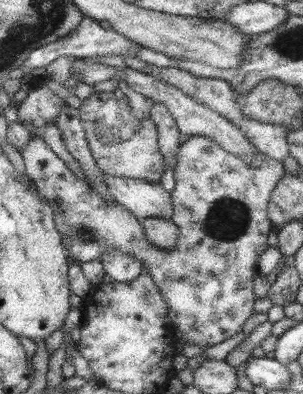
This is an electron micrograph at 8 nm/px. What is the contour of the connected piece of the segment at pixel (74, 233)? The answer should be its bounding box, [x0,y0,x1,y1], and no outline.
[20,136,285,348]

